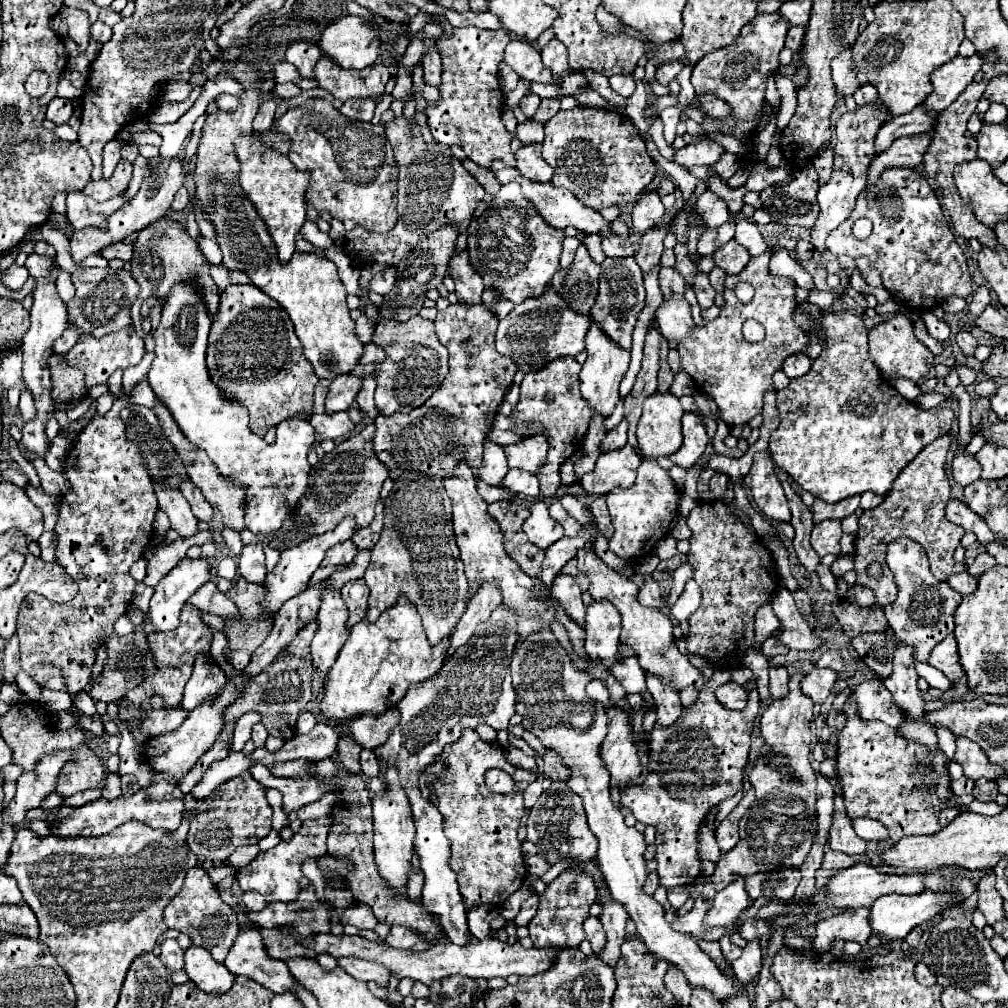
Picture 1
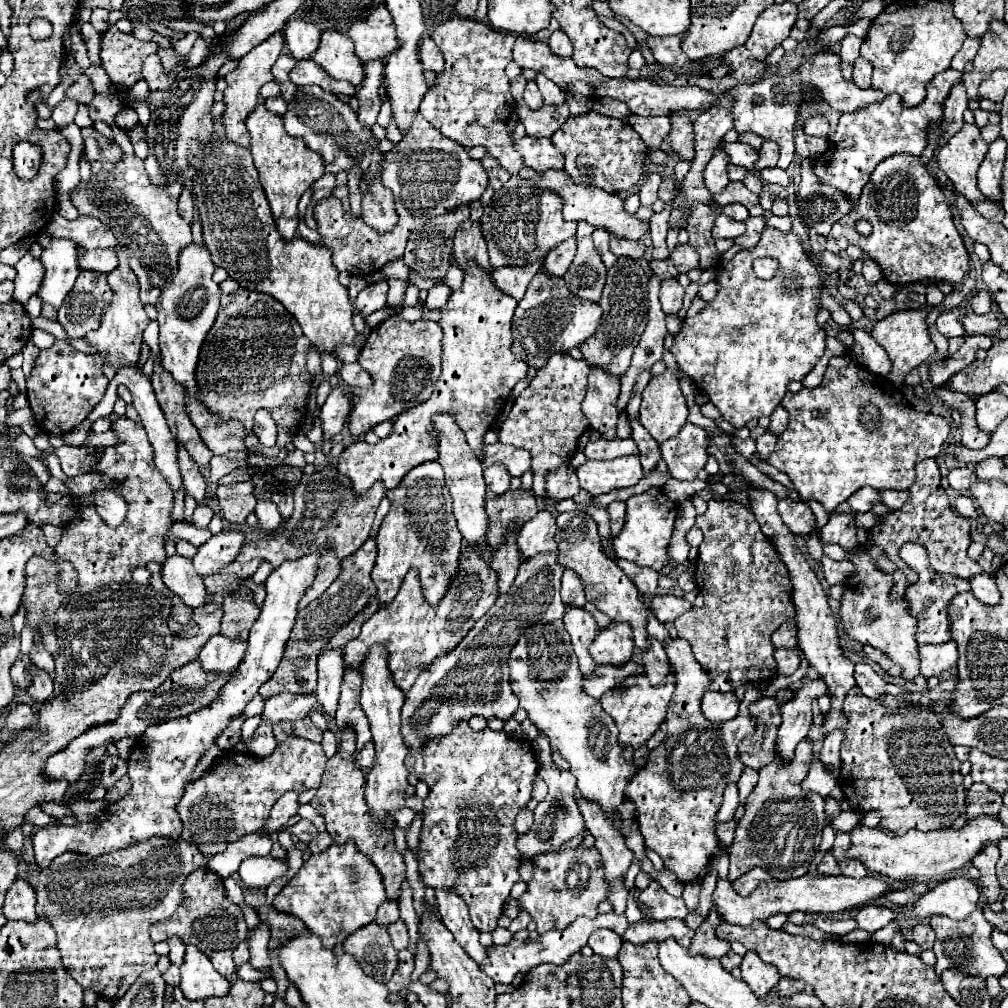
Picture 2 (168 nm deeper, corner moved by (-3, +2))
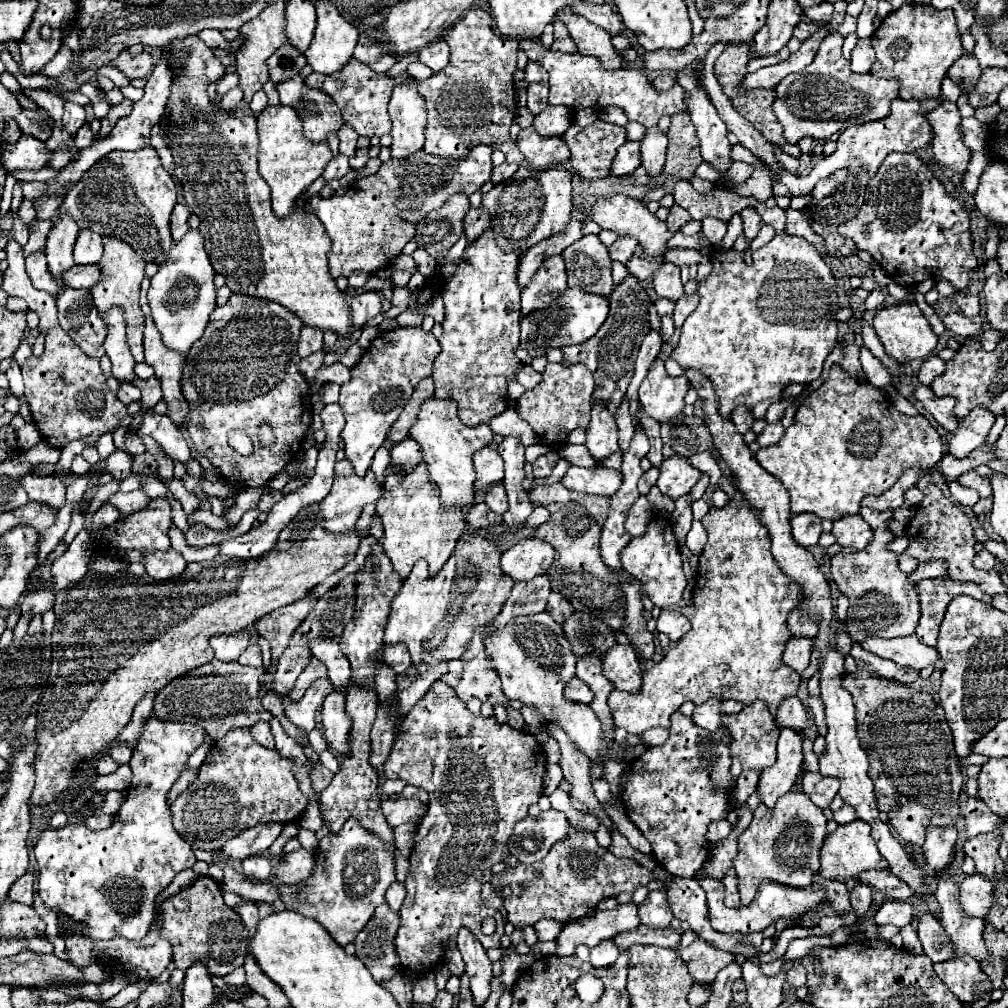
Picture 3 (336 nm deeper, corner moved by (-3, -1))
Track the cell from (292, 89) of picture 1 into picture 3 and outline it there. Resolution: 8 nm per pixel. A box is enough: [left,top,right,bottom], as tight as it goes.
[250,89,266,115]

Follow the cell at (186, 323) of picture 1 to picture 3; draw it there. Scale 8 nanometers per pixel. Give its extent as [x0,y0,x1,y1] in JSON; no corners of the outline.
[148,231,216,355]

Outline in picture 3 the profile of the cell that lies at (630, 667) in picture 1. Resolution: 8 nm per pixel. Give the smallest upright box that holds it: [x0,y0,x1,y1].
[564,677,594,703]

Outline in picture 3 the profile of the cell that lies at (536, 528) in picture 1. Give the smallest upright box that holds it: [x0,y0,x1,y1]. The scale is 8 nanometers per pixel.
[502,537,554,581]

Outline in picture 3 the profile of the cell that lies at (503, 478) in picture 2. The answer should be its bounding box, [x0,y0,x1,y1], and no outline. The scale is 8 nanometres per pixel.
[486,483,508,513]

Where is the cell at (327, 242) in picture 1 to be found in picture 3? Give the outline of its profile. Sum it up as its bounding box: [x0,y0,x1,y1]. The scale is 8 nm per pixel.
[322,154,349,184]

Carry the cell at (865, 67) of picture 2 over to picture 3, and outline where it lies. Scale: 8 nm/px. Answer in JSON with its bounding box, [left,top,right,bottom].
[850,39,874,75]

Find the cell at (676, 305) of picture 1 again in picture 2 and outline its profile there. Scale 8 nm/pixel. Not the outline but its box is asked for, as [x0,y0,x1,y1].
[660,278,684,314]

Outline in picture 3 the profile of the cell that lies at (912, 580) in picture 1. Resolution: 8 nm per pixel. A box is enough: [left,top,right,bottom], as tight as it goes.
[916,577,990,645]

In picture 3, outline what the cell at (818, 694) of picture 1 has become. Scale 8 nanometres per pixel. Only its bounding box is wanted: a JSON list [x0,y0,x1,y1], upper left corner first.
[758,729,802,807]

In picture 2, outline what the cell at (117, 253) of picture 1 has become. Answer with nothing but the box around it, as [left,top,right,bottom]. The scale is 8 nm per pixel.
[78,250,116,274]

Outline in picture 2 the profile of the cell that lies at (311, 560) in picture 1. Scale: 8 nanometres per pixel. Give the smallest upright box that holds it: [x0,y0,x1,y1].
[32,548,324,868]

